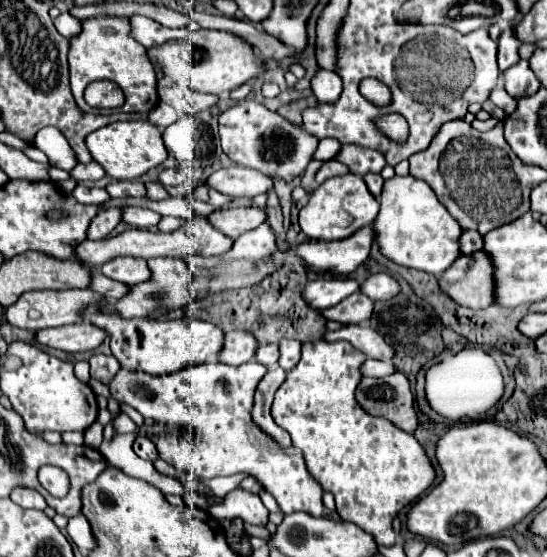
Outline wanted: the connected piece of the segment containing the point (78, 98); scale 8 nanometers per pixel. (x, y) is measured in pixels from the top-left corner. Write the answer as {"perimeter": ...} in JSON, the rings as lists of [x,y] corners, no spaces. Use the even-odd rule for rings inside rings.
{"perimeter":[[[95,17],[95,19],[83,21],[81,35],[71,39],[69,73],[71,73],[71,91],[75,97],[75,103],[87,113],[109,115],[109,113],[123,111],[123,113],[143,113],[147,117],[151,107],[159,103],[153,63],[147,59],[147,49],[131,37],[131,25],[129,25],[129,19],[125,17]],[[97,79],[115,81],[125,93],[125,105],[119,109],[89,107],[83,99],[83,91],[91,81],[97,81]]]}

